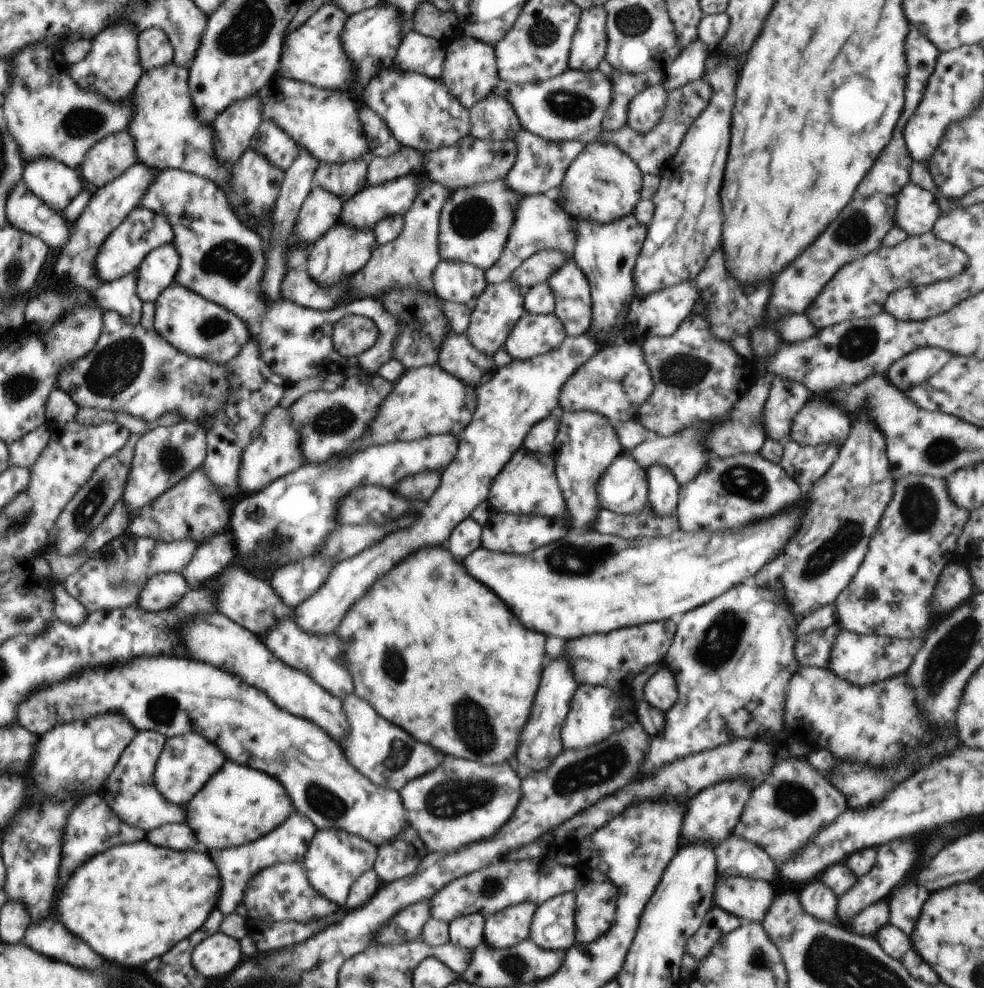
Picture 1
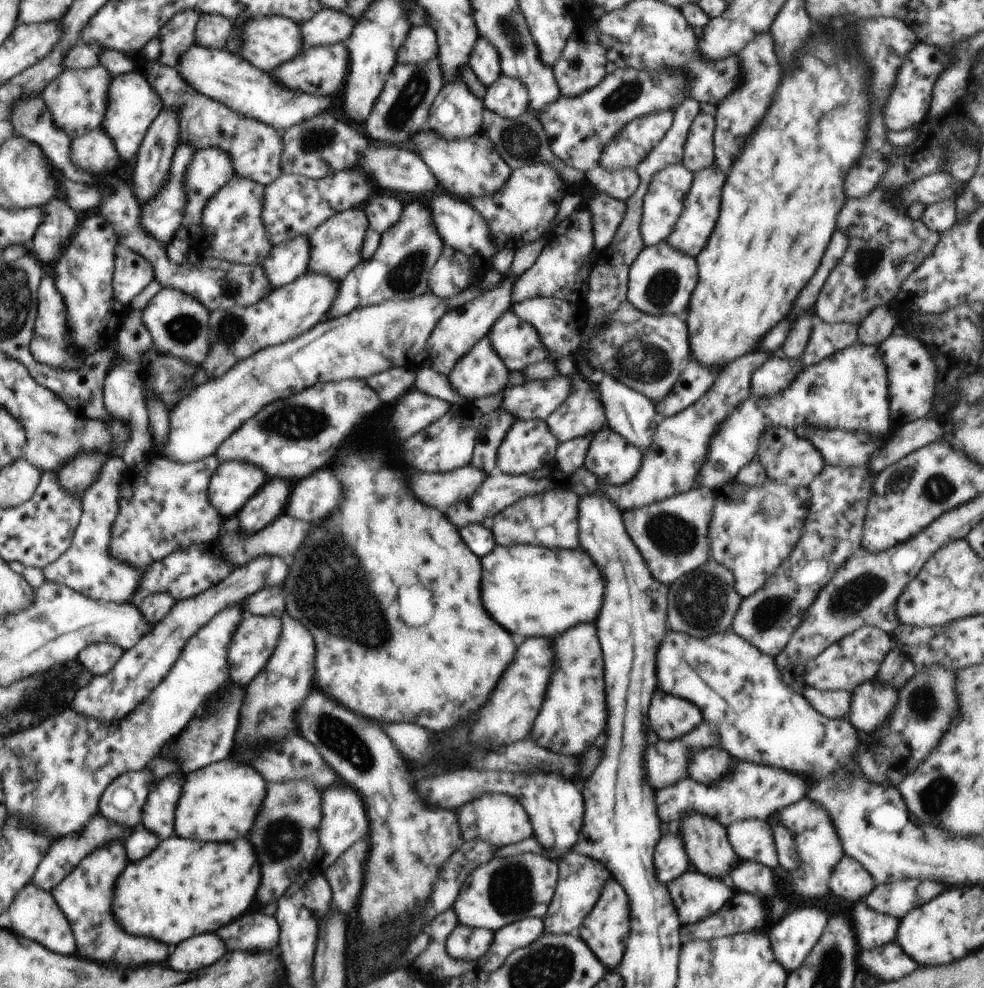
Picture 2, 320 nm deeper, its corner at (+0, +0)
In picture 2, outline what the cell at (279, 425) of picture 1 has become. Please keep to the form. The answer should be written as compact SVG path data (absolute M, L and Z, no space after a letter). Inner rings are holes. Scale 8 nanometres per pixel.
M242 462L220 464L213 474L208 487L208 500L224 520L238 514L250 496L254 496L268 482L263 470Z

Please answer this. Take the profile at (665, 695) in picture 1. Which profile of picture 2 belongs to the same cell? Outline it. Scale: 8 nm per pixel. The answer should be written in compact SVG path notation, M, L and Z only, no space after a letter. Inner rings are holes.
M656 690L648 710L648 720L660 738L674 740L686 736L692 728L696 728L702 722L702 714L692 702L666 696Z

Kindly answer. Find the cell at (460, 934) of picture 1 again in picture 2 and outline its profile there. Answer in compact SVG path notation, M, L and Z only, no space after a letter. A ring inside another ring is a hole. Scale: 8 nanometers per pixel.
M459 924L449 934L446 950L454 960L474 963L489 951L493 938L494 932L490 929Z

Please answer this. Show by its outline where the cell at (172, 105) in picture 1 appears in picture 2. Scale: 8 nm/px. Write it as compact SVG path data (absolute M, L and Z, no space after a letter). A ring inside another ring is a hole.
M129 72L121 75L113 75L107 92L107 107L105 108L104 118L102 119L100 128L114 141L116 150L122 158L130 160L132 156L136 156L138 148L140 148L140 140L144 138L146 130L154 122L154 118L160 114L162 104L160 97L148 84L148 80L144 78L140 72Z

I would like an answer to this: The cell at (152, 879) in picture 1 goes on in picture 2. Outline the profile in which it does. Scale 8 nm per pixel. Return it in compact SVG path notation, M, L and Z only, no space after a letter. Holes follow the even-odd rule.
M174 836L160 842L150 856L126 866L116 882L112 910L126 932L176 946L190 936L216 932L244 914L256 900L258 884L260 864L254 846L246 838L230 844L198 844Z

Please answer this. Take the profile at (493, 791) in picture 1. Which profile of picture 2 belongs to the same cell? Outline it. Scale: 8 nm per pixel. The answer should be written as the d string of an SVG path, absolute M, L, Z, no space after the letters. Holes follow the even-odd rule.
M488 794L482 796L480 800L474 800L472 804L466 804L464 808L458 810L460 818L460 828L464 842L470 839L480 839L488 844L497 847L513 845L533 836L533 826L524 807L516 798L504 796L504 794ZM470 832L474 838L468 838Z

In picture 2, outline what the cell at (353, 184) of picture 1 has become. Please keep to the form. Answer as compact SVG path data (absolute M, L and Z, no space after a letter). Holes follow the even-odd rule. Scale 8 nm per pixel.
M321 112L319 115L303 120L300 124L292 125L284 130L281 136L283 142L281 172L311 179L321 179L338 171L350 170L358 162L358 156L368 146L366 136L362 136L358 128L349 124L344 117L340 118L336 114L334 118L328 112Z

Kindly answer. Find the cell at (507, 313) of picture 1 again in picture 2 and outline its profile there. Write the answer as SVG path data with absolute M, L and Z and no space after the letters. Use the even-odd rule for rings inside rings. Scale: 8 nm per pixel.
M486 336L480 342L477 342L473 349L466 356L463 356L459 362L460 364L450 374L449 383L451 389L459 397L466 399L466 404L469 403L473 406L474 401L498 394L509 384L511 372L492 348L490 336Z

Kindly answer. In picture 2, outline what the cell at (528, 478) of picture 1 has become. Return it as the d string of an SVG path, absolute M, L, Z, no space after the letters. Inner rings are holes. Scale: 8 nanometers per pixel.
M517 419L501 442L496 468L507 475L523 475L554 464L559 442L545 420Z

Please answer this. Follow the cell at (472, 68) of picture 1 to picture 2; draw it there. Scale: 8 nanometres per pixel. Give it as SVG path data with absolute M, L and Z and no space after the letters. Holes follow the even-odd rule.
M464 82L446 84L430 108L428 130L444 140L470 138L478 130L483 132L483 112L483 102L466 88Z

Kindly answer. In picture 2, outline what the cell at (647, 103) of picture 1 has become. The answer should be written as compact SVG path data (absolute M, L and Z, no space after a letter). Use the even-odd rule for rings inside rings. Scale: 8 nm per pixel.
M680 163L667 166L654 175L643 198L640 230L645 245L658 244L659 242L666 241L670 236L684 210L683 202L686 195L690 192L692 181L693 172L690 172Z

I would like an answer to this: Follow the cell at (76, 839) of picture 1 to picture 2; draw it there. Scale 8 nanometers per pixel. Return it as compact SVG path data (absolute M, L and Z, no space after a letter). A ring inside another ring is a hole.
M120 842L100 848L88 858L83 858L80 864L51 890L52 896L72 926L76 938L76 952L80 956L116 966L142 966L164 962L168 958L168 946L164 942L144 936L132 936L124 932L122 926L114 920L112 886L116 884L120 872L124 872L126 864L126 852Z

